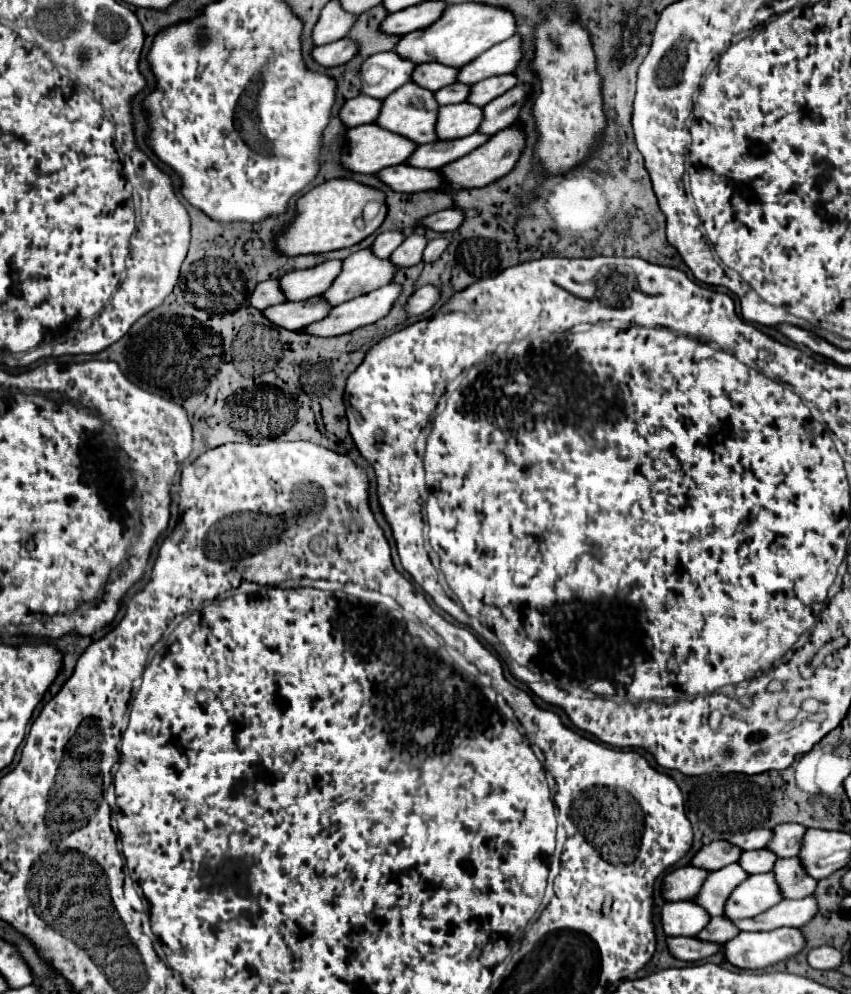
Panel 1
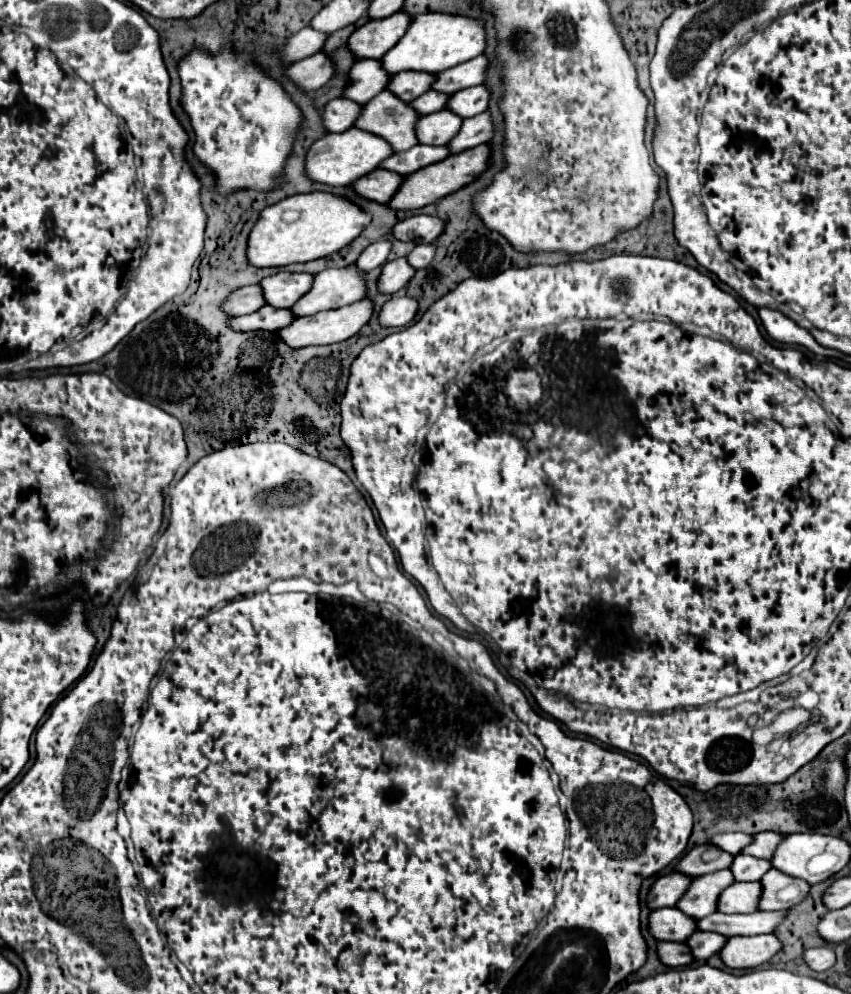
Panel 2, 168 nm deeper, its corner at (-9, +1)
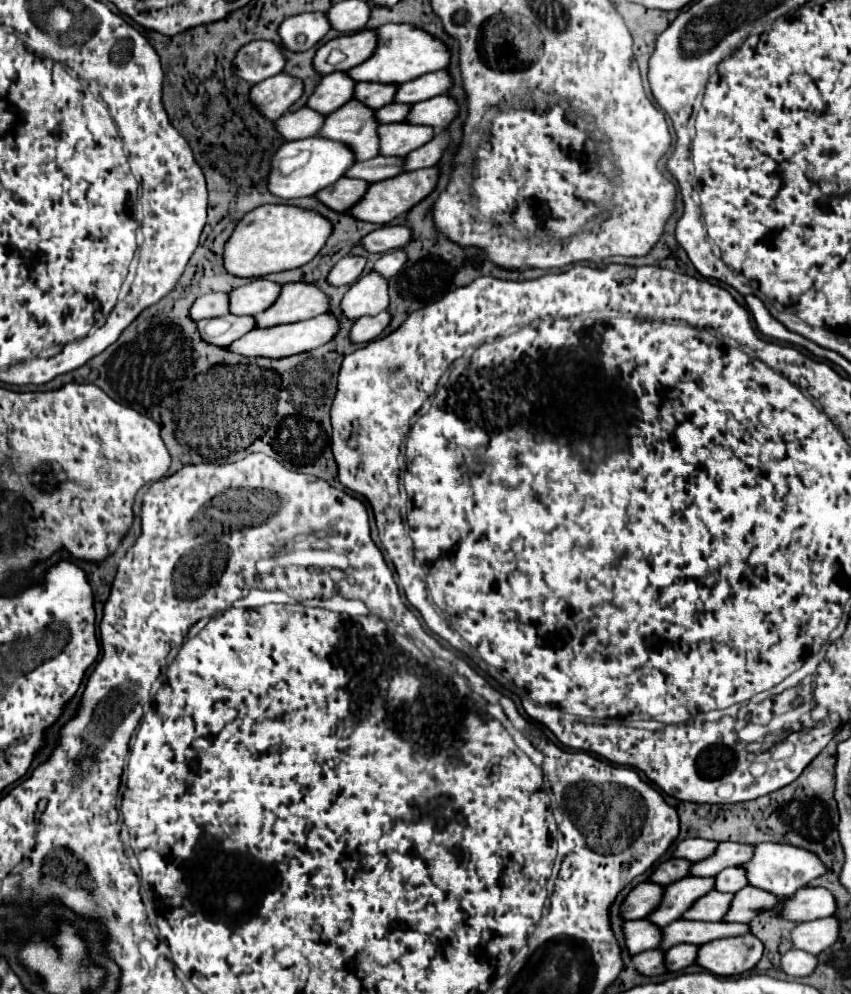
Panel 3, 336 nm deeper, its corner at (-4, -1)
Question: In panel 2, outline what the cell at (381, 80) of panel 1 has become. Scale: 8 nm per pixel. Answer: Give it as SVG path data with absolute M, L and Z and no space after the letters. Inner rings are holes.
M362 59L352 65L348 79L350 81L344 87L342 97L364 105L368 103L368 99L372 99L372 95L378 95L386 89L390 75L380 67L380 61Z

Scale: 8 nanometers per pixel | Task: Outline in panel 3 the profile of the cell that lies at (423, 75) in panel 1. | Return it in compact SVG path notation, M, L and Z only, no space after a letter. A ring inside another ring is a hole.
M359 83L355 87L355 99L369 107L383 107L395 101L395 89L399 85L383 85L383 83Z

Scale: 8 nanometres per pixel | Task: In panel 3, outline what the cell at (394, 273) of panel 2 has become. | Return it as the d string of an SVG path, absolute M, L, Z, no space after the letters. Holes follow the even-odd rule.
M375 271L357 279L341 301L341 309L349 319L377 315L387 307L389 307L389 283L383 275Z

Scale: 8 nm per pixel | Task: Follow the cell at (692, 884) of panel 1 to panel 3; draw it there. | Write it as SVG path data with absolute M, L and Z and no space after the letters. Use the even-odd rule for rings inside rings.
M653 881L639 883L627 895L627 899L621 905L623 919L645 919L661 903L663 893L665 893L665 887L663 885L657 885Z

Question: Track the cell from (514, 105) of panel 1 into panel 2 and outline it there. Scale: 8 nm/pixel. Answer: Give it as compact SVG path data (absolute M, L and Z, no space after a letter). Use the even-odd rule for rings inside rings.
M480 113L472 119L464 119L462 123L462 129L458 131L458 135L448 143L450 151L452 153L458 153L458 151L466 151L474 145L482 145L482 143L488 143L492 139L492 119L490 119L490 113Z

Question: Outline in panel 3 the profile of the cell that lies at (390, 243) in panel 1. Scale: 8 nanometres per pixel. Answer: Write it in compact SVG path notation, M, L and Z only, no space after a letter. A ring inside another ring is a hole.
M343 257L339 261L339 265L335 265L329 273L329 283L339 287L339 285L351 285L359 279L363 267L365 267L367 259L365 257Z

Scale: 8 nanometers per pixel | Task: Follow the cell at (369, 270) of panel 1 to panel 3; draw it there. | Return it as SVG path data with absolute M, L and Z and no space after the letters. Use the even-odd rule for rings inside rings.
M291 283L283 285L279 299L263 313L255 315L257 327L297 323L329 311L329 299L317 285Z

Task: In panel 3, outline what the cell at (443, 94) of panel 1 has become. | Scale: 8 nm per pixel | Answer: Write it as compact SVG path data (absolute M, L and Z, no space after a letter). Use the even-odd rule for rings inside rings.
M385 105L381 109L375 111L377 115L377 121L379 123L395 123L395 121L405 121L407 119L407 113L411 111L411 105Z

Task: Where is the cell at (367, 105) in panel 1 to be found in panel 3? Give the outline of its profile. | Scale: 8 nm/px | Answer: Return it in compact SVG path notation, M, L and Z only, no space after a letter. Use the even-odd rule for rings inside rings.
M301 107L295 113L285 113L275 121L277 131L285 137L285 141L295 141L295 139L307 139L307 137L317 137L319 129L323 127L325 115L315 113L313 109Z

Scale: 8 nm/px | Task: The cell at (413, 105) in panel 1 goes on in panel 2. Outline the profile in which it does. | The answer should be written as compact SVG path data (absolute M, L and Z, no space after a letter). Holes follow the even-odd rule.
M380 91L376 97L372 97L368 103L362 105L362 111L354 125L362 131L368 131L368 133L378 135L384 141L388 141L392 151L406 151L408 147L418 145L416 133L414 133L416 117L420 117L420 115L416 115L416 111L412 111L412 107L408 107L408 103L396 99L396 95L392 95L390 91Z

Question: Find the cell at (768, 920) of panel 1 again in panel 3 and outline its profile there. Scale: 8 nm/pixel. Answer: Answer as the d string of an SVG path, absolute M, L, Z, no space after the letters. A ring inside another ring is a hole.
M679 919L673 921L671 925L663 927L663 943L661 949L671 949L673 945L679 943L693 943L693 945L705 945L715 939L723 937L739 937L743 933L749 933L747 923L727 923L727 921L717 921L717 923L707 923L707 921L687 921Z

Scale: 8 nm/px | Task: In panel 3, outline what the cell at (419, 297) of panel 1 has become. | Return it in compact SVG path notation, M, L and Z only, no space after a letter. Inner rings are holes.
M383 311L375 317L361 317L359 321L355 321L355 325L351 329L351 341L355 341L355 343L371 341L371 339L379 337L385 331L385 327L389 327L389 323L391 323L389 311Z

